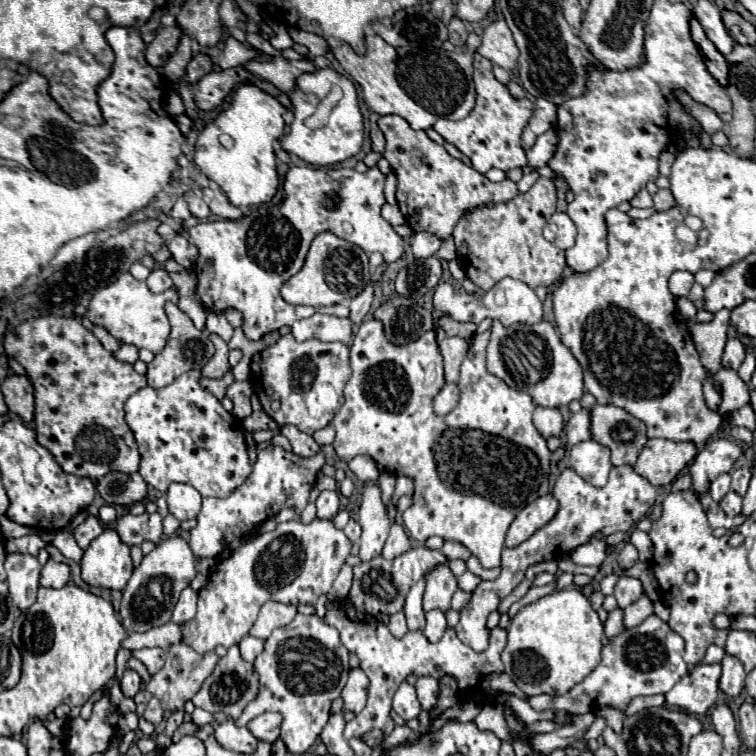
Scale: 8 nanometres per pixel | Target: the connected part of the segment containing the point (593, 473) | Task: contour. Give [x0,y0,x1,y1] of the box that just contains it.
[570,440,610,486]

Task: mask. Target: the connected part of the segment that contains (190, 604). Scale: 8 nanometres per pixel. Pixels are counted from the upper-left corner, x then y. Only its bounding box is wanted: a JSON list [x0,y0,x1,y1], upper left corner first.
[172,588,196,624]

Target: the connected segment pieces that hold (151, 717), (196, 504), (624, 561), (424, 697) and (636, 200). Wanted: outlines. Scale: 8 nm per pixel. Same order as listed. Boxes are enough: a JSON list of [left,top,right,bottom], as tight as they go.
[[144,696,164,726],[166,484,202,520],[616,542,638,570],[416,676,438,710],[630,188,652,208]]

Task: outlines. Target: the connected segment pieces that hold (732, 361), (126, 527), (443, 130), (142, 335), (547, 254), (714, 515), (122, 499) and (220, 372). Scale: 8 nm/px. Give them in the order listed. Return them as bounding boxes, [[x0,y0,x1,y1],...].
[[722,338,746,370],[116,514,162,546],[434,54,534,174],[86,272,178,354],[452,178,566,290],[698,491,746,528],[96,474,146,506],[202,334,230,378]]

